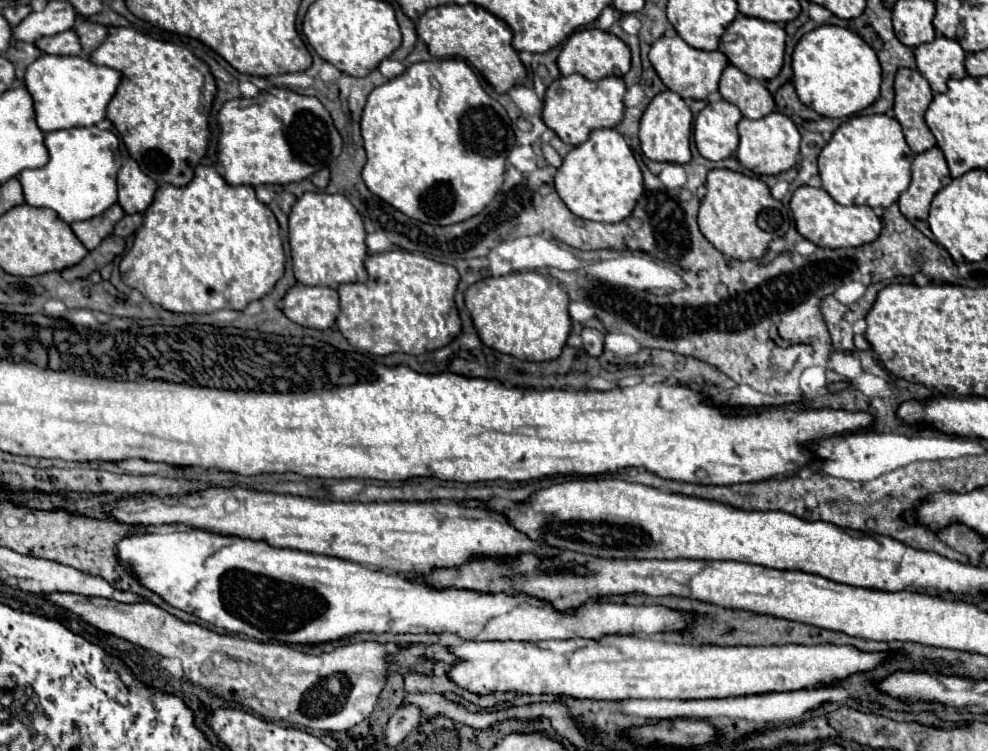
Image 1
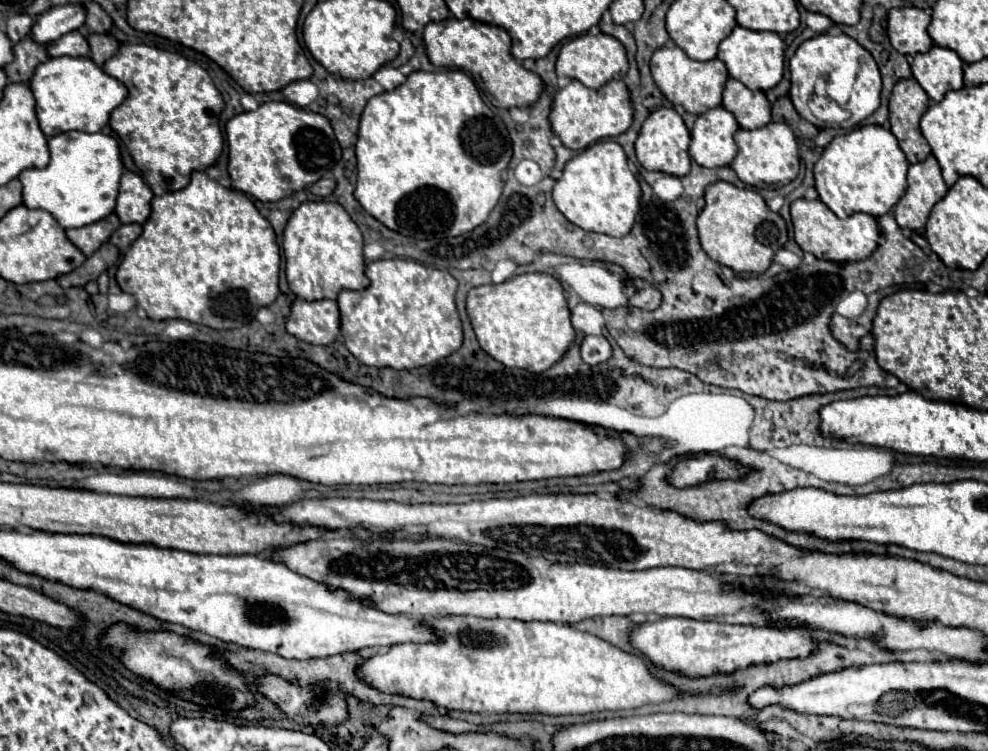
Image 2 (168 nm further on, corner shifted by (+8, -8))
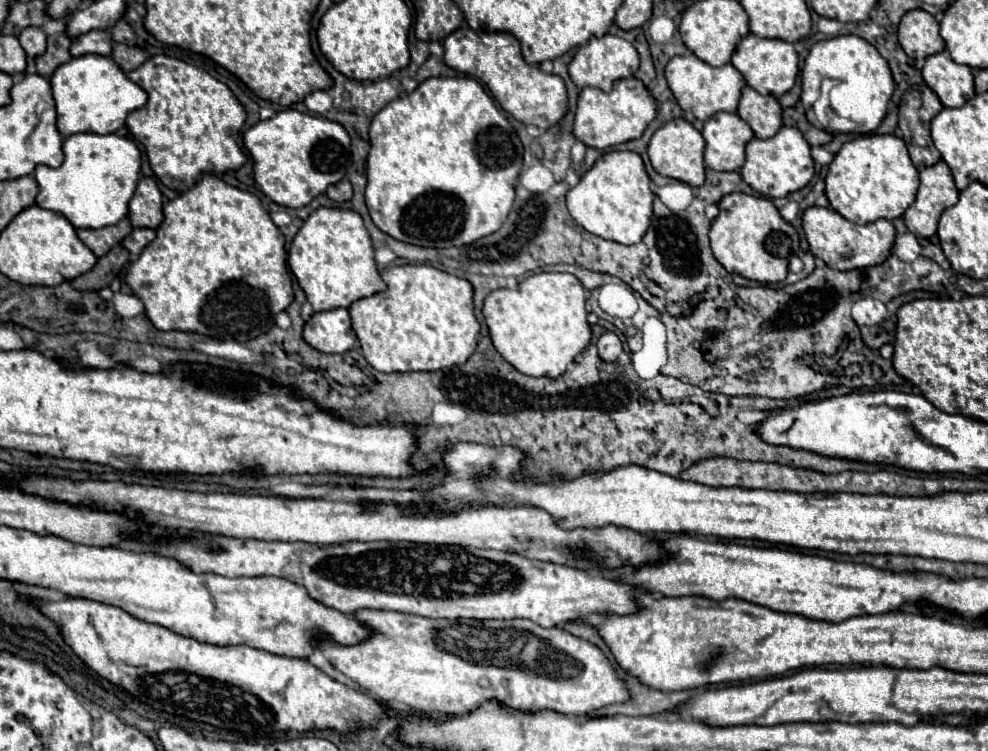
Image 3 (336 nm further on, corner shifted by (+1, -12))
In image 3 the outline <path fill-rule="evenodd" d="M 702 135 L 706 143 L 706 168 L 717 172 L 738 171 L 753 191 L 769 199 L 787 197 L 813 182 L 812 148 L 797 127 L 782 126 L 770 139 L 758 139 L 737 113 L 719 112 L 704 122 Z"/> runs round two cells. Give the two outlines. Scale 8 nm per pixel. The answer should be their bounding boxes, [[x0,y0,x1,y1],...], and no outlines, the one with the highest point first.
[[702,112,755,172],[740,126,815,199]]

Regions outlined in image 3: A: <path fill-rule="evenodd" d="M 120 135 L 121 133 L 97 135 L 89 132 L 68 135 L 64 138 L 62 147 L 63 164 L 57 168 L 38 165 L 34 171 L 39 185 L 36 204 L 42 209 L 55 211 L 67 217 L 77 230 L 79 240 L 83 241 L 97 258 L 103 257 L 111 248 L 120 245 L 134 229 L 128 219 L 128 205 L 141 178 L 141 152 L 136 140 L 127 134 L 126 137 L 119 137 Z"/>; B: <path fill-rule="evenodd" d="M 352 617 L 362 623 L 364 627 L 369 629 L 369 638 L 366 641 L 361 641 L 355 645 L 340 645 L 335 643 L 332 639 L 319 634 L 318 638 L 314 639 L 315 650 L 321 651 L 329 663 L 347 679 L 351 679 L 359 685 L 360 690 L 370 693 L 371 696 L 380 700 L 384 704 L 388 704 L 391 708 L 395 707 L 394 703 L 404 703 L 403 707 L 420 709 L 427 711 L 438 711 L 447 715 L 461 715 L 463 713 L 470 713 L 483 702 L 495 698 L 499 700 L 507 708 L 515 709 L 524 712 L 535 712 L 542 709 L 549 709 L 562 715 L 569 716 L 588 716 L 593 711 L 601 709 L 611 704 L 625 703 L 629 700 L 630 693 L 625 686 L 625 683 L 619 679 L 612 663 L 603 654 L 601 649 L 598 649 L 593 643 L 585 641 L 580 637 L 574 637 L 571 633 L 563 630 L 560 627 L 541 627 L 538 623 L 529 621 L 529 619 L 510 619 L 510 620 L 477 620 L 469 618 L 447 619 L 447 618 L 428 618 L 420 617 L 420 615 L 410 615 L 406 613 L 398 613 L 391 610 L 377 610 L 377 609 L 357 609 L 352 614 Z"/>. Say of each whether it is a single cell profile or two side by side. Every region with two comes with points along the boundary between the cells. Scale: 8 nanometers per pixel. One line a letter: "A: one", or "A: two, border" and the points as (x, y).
A: two, border (127, 216), (115, 224), (108, 224), (98, 228), (79, 228), (77, 230)
B: one

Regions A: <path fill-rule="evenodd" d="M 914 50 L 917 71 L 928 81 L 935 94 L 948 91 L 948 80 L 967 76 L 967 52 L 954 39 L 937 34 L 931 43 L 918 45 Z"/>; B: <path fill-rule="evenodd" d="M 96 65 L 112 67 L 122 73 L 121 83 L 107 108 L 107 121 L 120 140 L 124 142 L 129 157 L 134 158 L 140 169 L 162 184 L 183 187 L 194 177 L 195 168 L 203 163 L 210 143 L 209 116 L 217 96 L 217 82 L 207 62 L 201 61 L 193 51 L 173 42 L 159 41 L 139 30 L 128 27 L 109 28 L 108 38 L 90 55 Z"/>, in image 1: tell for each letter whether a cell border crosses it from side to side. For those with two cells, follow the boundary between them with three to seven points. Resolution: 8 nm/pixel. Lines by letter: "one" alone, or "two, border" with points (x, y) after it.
A: one
B: one

